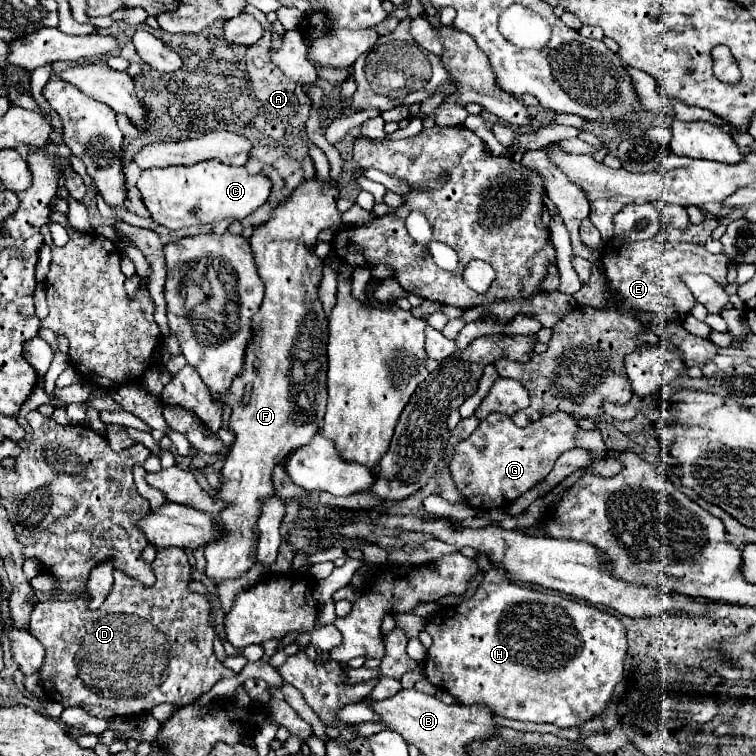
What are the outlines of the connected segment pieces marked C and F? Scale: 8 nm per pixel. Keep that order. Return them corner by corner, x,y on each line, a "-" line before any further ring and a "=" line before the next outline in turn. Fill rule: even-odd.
208,160
194,166
142,170
136,186
150,216
160,226
180,230
194,224
212,224
224,218
242,220
268,200
272,184
264,174
250,174
244,166
236,168
216,160
=
312,178
296,188
292,196
272,212
270,220
258,226
250,236
256,270
266,290
260,310
252,316
254,338
248,344
244,374
238,376
230,392
222,396
224,402
232,404
228,426
236,440
222,466
224,484
216,494
228,502
228,510
218,518
224,518
224,522
232,526
232,534
204,548
204,574
216,584
222,580
236,580
254,566
258,542
256,522
262,512
262,500
276,494
272,472
290,450
296,450
296,446
316,436
324,418
328,320
316,292
322,278
322,260
314,256
310,248
316,244
320,230
342,224
336,198
338,188
-
236,386
252,386
252,400
248,400
248,404
236,402

